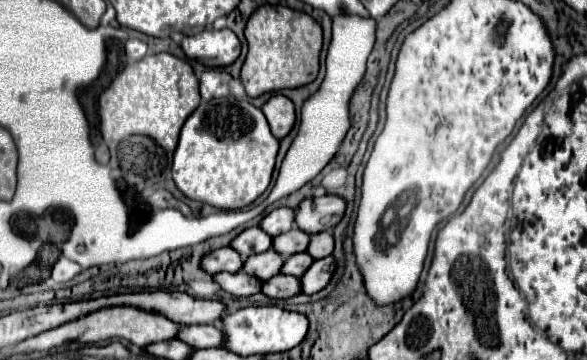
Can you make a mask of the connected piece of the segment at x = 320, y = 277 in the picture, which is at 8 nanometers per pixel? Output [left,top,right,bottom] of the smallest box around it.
[301,256,335,294]

